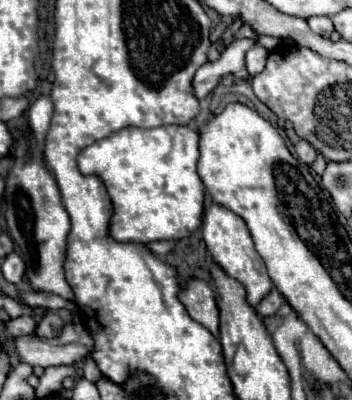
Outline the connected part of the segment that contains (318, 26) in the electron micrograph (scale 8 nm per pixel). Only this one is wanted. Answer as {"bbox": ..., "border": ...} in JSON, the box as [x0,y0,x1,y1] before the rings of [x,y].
{"bbox":[308,17,334,37],"border":[[[310,17],[308,19],[308,25],[314,33],[322,35],[322,37],[330,37],[330,33],[334,31],[332,27],[332,19],[330,17]]]}

